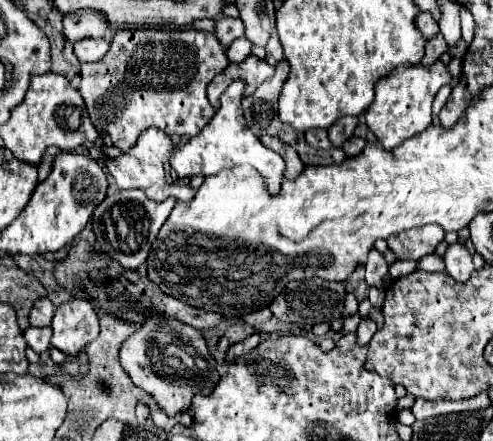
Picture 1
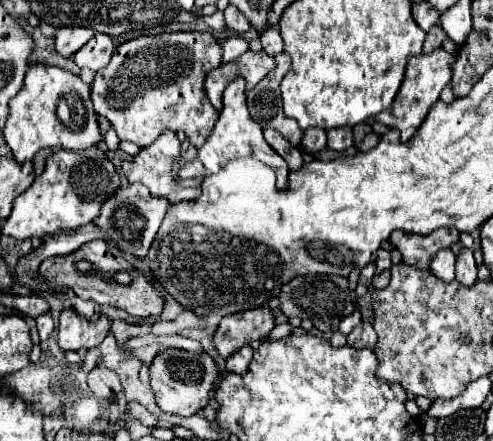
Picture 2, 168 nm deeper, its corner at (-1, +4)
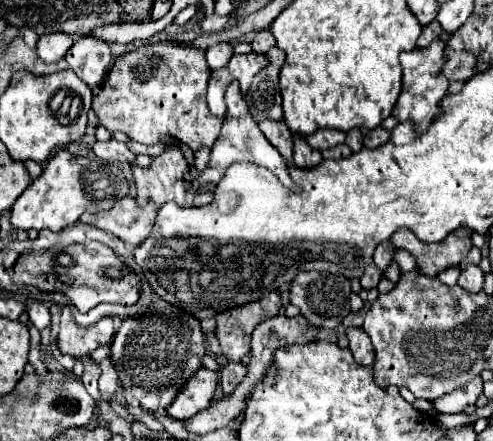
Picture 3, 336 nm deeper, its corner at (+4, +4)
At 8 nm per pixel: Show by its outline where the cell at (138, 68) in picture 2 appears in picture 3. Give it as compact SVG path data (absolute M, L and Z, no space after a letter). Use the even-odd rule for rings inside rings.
M178 40L144 44L112 60L106 80L92 98L92 110L106 130L124 132L146 146L156 144L162 136L172 136L192 150L210 148L220 134L222 120L212 116L206 106L208 78L204 50Z

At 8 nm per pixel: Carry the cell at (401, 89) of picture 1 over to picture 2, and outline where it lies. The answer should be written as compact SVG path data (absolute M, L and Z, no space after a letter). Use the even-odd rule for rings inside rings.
M437 48L431 54L419 54L419 56L411 56L407 60L407 70L405 70L405 78L401 84L401 90L397 92L397 100L393 102L393 108L385 110L385 114L379 114L377 120L389 128L395 128L401 132L401 140L407 142L423 124L429 108L439 100L441 90L449 84L451 80L451 70L449 66L453 64L453 54L445 52L443 48Z

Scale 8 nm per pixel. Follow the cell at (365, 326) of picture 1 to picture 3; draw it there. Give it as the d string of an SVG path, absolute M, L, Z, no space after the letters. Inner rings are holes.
M348 328L346 336L350 340L350 350L356 362L360 362L362 366L370 366L374 362L374 350L368 334L364 334L362 328Z

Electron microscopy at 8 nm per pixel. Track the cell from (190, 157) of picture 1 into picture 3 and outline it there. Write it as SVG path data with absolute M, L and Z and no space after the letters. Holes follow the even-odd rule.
M232 82L232 84L228 86L228 90L226 90L226 106L228 106L226 118L224 118L224 122L222 122L220 136L218 136L218 140L216 140L214 146L212 146L210 162L208 162L208 166L198 174L198 178L204 180L204 182L216 184L216 182L224 176L224 172L226 172L226 168L228 168L230 164L234 164L234 162L244 162L244 160L246 160L246 162L254 162L254 164L258 164L258 166L268 168L270 172L274 172L274 174L278 176L278 180L280 180L286 188L290 188L292 192L296 192L298 186L296 186L296 184L290 180L290 176L288 176L288 164L286 164L284 158L278 154L278 150L264 138L264 134L260 132L258 124L252 120L250 110L248 110L248 106L246 106L246 102L244 102L244 98L242 98L240 88L236 86L236 82Z

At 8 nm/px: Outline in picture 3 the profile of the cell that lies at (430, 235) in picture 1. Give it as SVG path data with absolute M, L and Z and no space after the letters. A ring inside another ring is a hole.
M460 228L440 242L424 244L410 230L396 230L390 242L394 248L406 250L416 258L416 270L420 270L420 274L424 272L428 276L438 276L442 270L460 264L460 260L472 248L470 236L472 232L468 228Z

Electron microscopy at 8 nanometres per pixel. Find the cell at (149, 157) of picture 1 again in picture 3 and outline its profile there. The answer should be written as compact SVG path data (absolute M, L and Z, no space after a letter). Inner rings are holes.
M170 146L162 154L154 156L148 168L132 166L138 202L144 204L144 200L152 200L156 206L162 206L170 200L184 198L186 190L182 182L186 170L186 160L176 146Z

